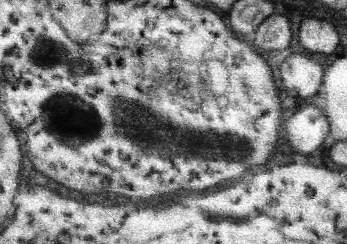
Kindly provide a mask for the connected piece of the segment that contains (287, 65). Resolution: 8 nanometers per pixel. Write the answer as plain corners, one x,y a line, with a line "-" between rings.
290,54
280,68
281,79
288,95
308,98
316,94
322,82
322,70
324,66
314,60
314,56

